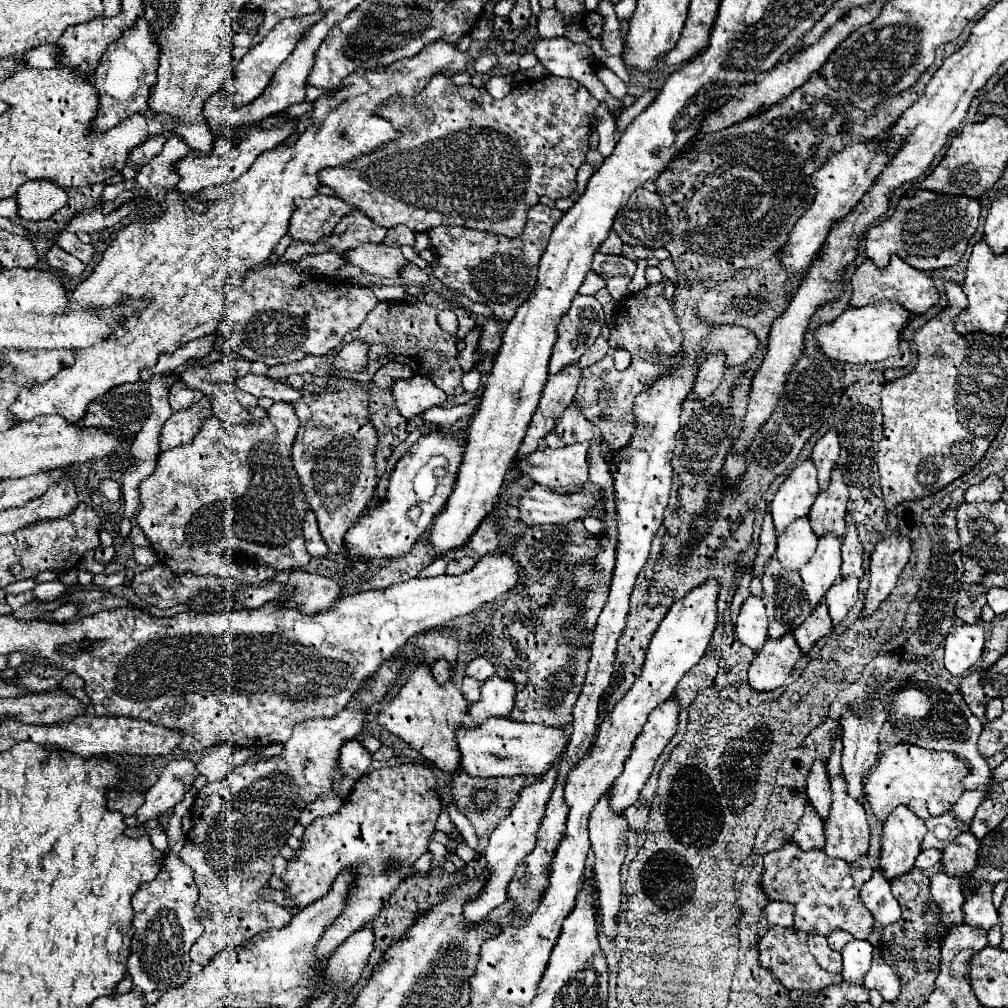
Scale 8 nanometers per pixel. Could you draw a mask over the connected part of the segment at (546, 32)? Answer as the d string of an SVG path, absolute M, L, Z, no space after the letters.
M544 10L538 16L538 36L540 38L554 38L554 36L562 36L564 34L564 22L580 22L580 20L570 20L564 18L562 14L554 12L554 10Z

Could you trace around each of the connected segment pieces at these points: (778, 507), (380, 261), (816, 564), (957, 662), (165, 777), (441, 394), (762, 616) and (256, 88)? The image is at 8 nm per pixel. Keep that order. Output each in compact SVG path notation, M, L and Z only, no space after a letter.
M808 458L800 462L776 490L776 496L770 504L770 512L778 532L782 532L794 518L810 512L810 506L820 492L816 474L816 466Z
M368 242L368 246L348 250L348 254L342 254L342 258L346 264L358 266L362 272L378 274L384 278L398 278L400 268L406 264L400 248L384 246L384 242Z
M828 532L820 536L814 556L804 564L804 570L800 570L804 590L808 592L810 608L822 602L828 588L840 576L840 564L842 564L840 548L842 548L842 540L836 538L836 534Z
M984 620L976 624L960 624L946 636L944 666L952 676L962 676L970 666L978 662L984 648Z
M172 760L160 774L158 782L146 792L146 802L138 810L138 824L160 818L164 812L174 808L184 794L192 788L198 776L198 768L192 760Z
M428 376L396 380L390 390L396 400L396 408L404 418L422 414L424 410L440 406L446 400L446 392L440 390Z
M760 596L746 598L736 620L736 634L740 642L750 646L754 652L758 652L760 646L764 646L768 638L768 618Z
M308 14L308 16L296 16L296 18L286 18L284 22L278 22L272 32L260 42L256 44L256 48L248 50L248 54L236 64L236 78L234 78L234 96L232 96L232 104L234 106L244 106L252 100L256 100L262 92L264 86L268 86L268 82L272 80L272 74L278 70L278 66L292 54L292 50L298 46L298 42L304 38L304 34L308 32L310 26L316 24L318 14Z

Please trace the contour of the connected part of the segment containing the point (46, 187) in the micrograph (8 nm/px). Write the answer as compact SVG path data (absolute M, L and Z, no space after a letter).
M32 180L24 182L16 192L18 216L24 220L46 220L66 204L66 190L54 182Z

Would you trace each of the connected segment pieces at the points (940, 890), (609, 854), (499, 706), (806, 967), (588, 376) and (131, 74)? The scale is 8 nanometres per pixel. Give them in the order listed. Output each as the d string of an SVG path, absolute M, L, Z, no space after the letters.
M940 870L930 880L932 884L932 898L942 910L942 926L936 934L946 934L950 926L964 922L964 894L962 894L962 878L960 876L948 876L944 870Z
M602 796L596 808L592 810L590 818L590 842L594 850L594 872L598 882L598 894L600 894L600 910L604 918L604 932L614 938L616 936L616 914L620 910L620 866L626 854L626 840L628 840L628 822L622 814L612 814L608 808L608 796Z
M492 676L482 684L482 698L468 708L468 714L476 724L488 720L490 716L496 718L510 716L514 706L514 694L516 688L512 686L512 682Z
M780 926L770 928L758 940L760 966L770 970L788 990L822 990L830 984L840 984L842 982L840 974L828 974L824 968L820 968L816 958L808 952L806 942L808 942L808 934L804 932L794 932L792 928L780 928Z
M664 284L648 286L624 298L624 302L618 308L616 326L610 332L608 344L610 348L626 348L632 354L632 364L626 370L618 372L614 368L612 354L606 354L600 362L584 368L574 402L580 406L584 418L600 428L602 438L608 442L608 446L612 450L618 450L620 446L628 444L634 430L632 404L636 394L650 388L656 382L656 378L660 378L660 374L666 372L666 368L676 364L678 354L680 358L684 356L682 330L676 322L672 302L664 298Z
M142 16L136 20L136 26L132 26L132 30L124 30L124 34L116 42L112 42L112 46L108 46L94 74L94 86L100 94L100 110L92 122L96 130L110 130L128 116L146 112L150 108L148 94L156 82L158 52L160 48L156 46L156 34Z

